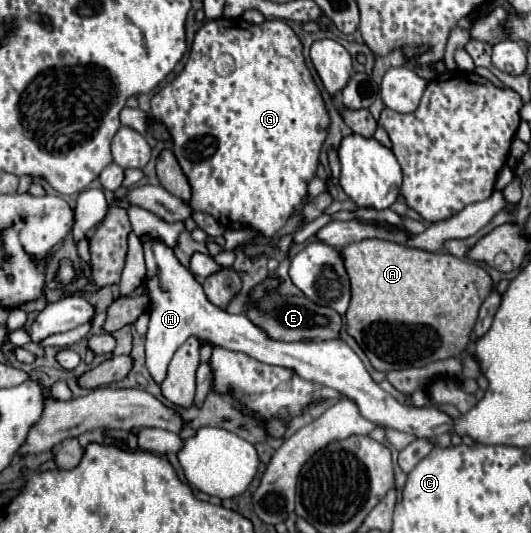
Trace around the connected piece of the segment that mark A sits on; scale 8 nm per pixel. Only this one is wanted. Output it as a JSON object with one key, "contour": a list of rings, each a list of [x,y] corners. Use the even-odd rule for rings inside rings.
{"contour":[[[377,238],[353,242],[345,246],[341,254],[345,256],[345,268],[351,278],[351,304],[345,314],[347,332],[361,344],[377,370],[387,372],[407,366],[423,366],[459,356],[467,350],[477,312],[493,290],[493,280],[485,268],[451,254],[427,252]]]}

